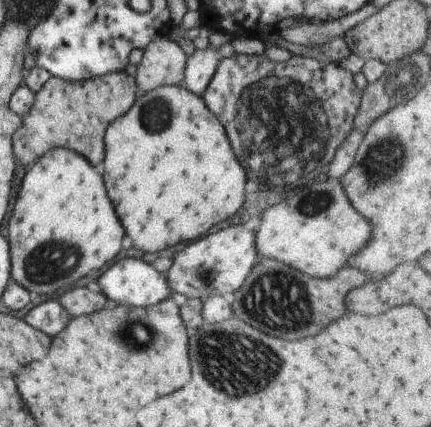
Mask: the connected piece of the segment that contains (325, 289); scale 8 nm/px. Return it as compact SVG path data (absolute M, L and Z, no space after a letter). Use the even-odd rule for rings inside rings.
M259 255L257 259L240 291L234 293L234 315L258 331L286 341L314 337L336 317L342 317L342 313L346 313L348 292L362 287L366 279L362 271L348 265L340 268L332 277L316 279L298 269L286 267L285 263L274 258Z

